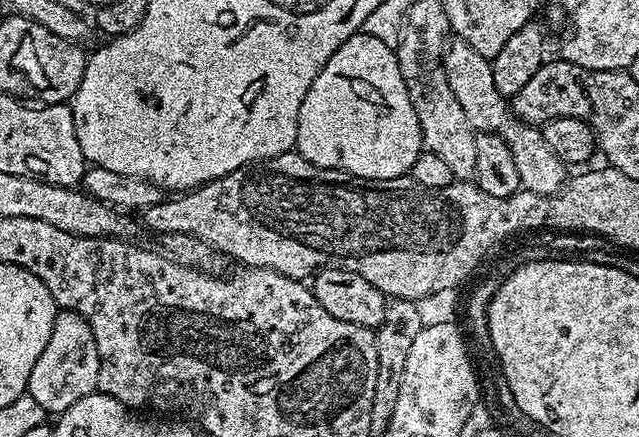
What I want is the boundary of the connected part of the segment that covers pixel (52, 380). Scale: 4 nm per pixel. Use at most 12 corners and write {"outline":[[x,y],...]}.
{"outline":[[60,310],[27,394],[52,416],[97,393],[90,324]]}

